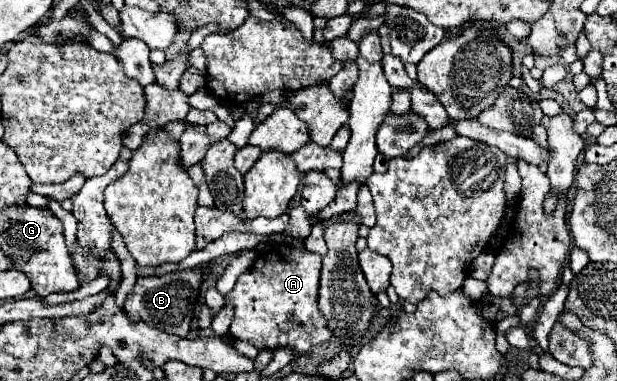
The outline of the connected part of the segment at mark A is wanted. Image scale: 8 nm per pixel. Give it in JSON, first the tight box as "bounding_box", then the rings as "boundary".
{"bounding_box":[225,244,331,356],"boundary":[[[273,244],[261,252],[255,264],[237,278],[231,292],[225,294],[227,304],[233,306],[233,322],[229,334],[237,340],[255,344],[257,350],[275,352],[279,348],[293,348],[297,356],[305,354],[313,344],[327,342],[331,330],[317,308],[321,256],[305,248],[287,244]]]}

